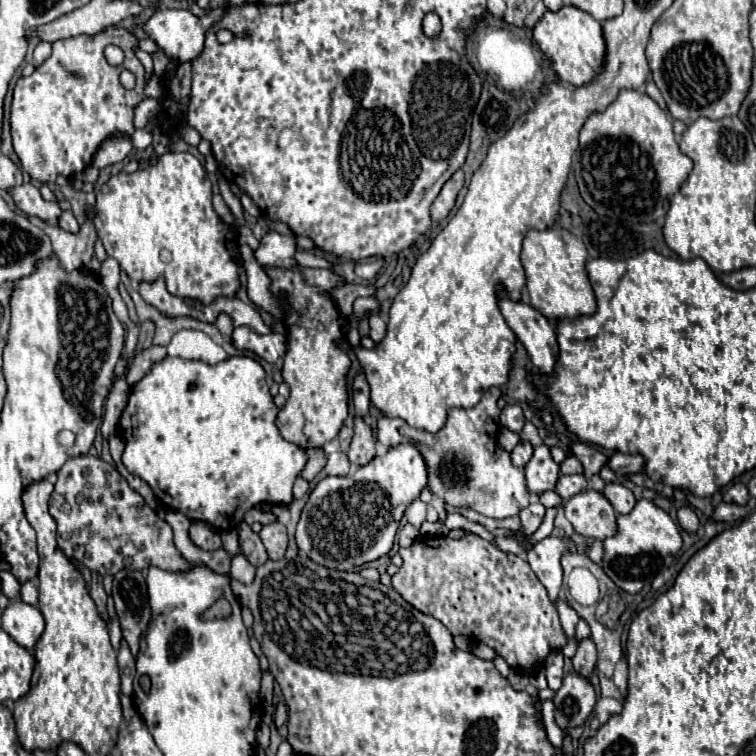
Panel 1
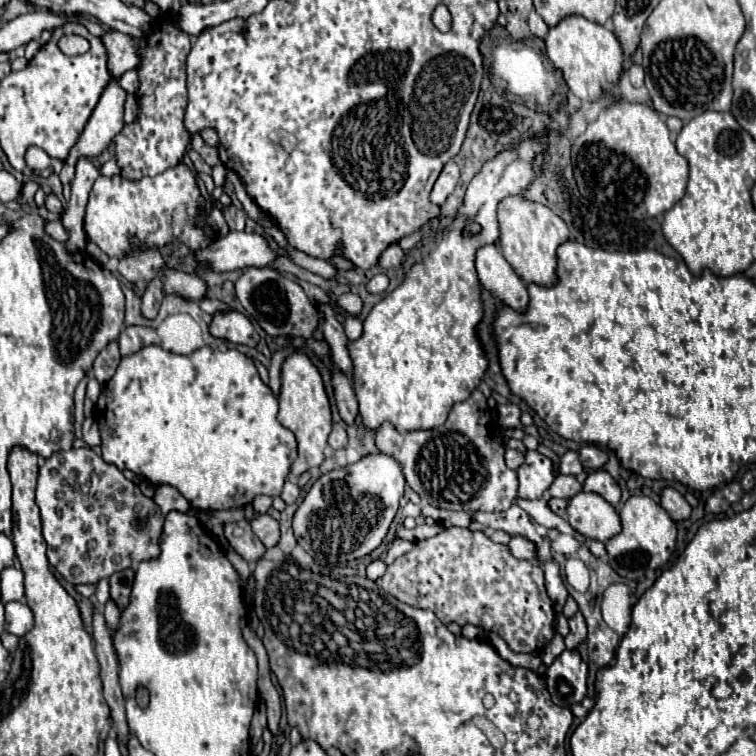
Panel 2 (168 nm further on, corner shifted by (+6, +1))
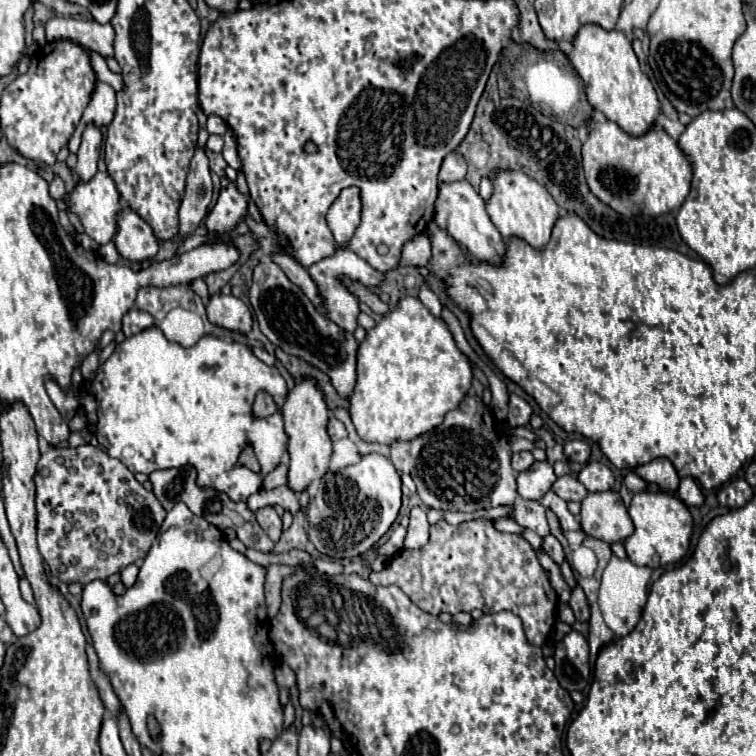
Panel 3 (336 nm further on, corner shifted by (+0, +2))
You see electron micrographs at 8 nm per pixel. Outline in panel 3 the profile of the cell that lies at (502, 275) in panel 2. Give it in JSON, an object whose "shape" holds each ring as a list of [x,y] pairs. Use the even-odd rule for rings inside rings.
{"shape":[[[466,179],[440,185],[434,221],[438,223],[440,229],[448,231],[460,245],[464,245],[474,259],[482,263],[502,263],[504,261],[504,239],[494,227],[494,223],[490,221],[482,197],[472,189],[472,185]]]}

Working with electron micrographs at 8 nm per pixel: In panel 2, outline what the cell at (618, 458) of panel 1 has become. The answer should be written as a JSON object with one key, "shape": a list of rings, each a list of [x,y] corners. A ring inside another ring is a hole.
{"shape":[[[592,444],[582,446],[578,450],[578,456],[580,456],[580,462],[582,462],[582,466],[586,470],[600,470],[606,464],[606,460],[608,460],[608,456],[600,448],[596,448]]]}

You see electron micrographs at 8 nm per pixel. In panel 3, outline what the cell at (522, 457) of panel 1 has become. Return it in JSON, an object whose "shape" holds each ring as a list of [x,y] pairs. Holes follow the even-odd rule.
{"shape":[[[520,451],[520,453],[512,455],[512,467],[516,471],[526,471],[532,463],[534,463],[534,457],[530,451]]]}

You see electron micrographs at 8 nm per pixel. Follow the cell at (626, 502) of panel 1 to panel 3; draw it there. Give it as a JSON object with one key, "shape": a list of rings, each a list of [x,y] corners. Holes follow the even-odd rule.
{"shape":[[[590,461],[578,475],[578,481],[588,489],[588,493],[596,493],[596,491],[610,491],[614,487],[614,473],[610,471],[610,467],[598,463],[598,461]]]}

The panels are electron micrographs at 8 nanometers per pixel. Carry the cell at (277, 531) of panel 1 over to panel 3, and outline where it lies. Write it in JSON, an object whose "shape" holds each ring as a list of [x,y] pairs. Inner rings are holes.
{"shape":[[[264,507],[256,511],[256,521],[258,525],[268,533],[268,537],[276,543],[282,535],[282,519],[278,517],[278,513],[272,507]]]}

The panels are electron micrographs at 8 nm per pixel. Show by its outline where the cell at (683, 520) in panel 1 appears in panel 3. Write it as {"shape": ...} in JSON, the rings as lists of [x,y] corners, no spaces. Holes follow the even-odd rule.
{"shape":[[[654,459],[652,463],[642,465],[642,467],[636,467],[634,471],[636,471],[642,479],[646,479],[646,481],[650,481],[650,483],[658,483],[666,493],[676,495],[680,477],[678,477],[674,465],[672,465],[668,459]]]}

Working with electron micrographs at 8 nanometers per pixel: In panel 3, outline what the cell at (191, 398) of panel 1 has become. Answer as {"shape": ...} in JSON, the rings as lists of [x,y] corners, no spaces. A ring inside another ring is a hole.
{"shape":[[[150,327],[116,345],[110,359],[98,369],[94,381],[82,385],[80,395],[74,395],[72,387],[70,393],[64,393],[54,381],[46,381],[46,389],[52,403],[62,415],[66,415],[66,419],[70,419],[82,405],[88,415],[88,429],[96,435],[98,443],[106,447],[108,455],[120,459],[132,473],[138,471],[150,475],[158,469],[180,469],[192,465],[200,479],[198,487],[226,493],[232,501],[246,501],[250,495],[260,491],[262,477],[282,463],[288,449],[282,415],[274,413],[258,419],[252,413],[252,403],[260,389],[268,391],[276,405],[282,407],[288,393],[286,381],[276,367],[262,363],[246,345],[228,343],[212,335],[204,335],[194,347],[186,349],[178,343],[170,343],[158,327]],[[246,445],[252,445],[260,463],[260,473],[252,473],[248,467],[236,465]]]}

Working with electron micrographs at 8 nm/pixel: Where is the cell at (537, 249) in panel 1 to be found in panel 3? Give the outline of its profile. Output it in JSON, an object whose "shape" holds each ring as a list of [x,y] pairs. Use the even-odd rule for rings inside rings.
{"shape":[[[520,171],[498,173],[496,179],[492,179],[492,183],[494,183],[494,195],[486,203],[486,211],[492,223],[502,233],[502,237],[508,239],[508,235],[516,235],[516,239],[524,239],[530,247],[536,249],[546,247],[552,235],[552,227],[556,225],[556,219],[560,219],[560,207],[548,195],[548,191]]]}

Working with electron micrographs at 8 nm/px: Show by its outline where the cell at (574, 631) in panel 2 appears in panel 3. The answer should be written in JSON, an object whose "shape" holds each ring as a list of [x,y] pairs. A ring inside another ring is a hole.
{"shape":[[[576,587],[574,591],[572,591],[572,597],[570,597],[570,607],[572,607],[572,611],[574,611],[574,615],[576,615],[576,621],[580,621],[580,623],[586,623],[588,619],[590,619],[590,609],[588,609],[588,601],[586,601],[586,597],[584,597],[584,591],[580,589],[580,587]]]}

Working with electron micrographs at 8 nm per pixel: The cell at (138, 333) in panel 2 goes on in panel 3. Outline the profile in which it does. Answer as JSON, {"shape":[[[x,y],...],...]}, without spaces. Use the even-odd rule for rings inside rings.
{"shape":[[[130,309],[124,317],[124,325],[122,325],[122,331],[126,337],[132,337],[132,335],[138,335],[140,331],[148,329],[148,327],[154,327],[154,317],[150,313],[144,313],[144,311],[138,311],[138,309]]]}

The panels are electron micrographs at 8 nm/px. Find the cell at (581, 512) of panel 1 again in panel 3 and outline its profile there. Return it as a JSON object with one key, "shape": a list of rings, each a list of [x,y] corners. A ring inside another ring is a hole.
{"shape":[[[616,491],[588,493],[580,511],[582,531],[606,543],[622,543],[632,531],[634,523]]]}

